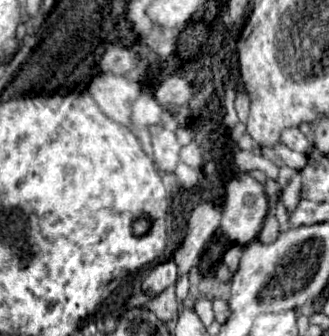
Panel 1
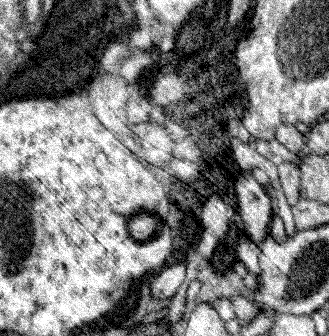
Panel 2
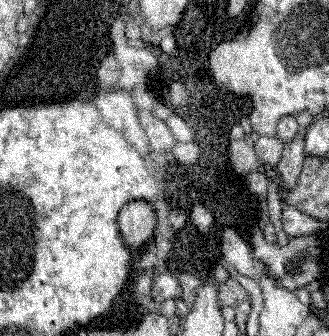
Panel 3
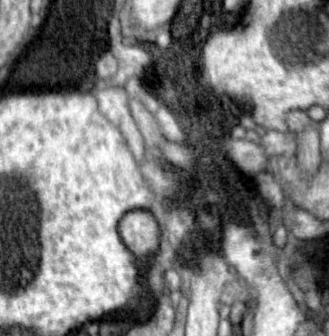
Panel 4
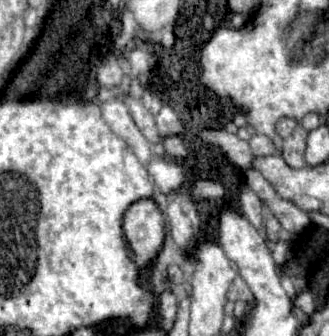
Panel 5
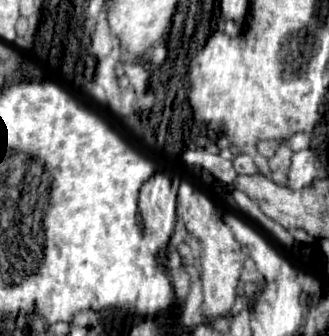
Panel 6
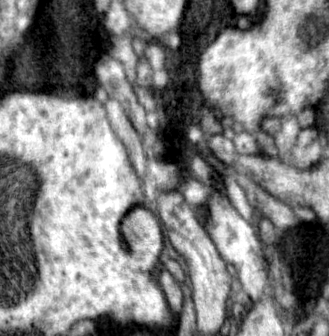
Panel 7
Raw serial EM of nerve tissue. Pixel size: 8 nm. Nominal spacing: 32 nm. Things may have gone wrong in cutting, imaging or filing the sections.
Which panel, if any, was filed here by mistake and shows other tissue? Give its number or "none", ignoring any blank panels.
none

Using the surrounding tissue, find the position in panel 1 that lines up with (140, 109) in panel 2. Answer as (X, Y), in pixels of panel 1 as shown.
(147, 108)

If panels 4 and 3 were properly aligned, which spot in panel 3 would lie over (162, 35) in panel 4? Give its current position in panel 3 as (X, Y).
(167, 39)

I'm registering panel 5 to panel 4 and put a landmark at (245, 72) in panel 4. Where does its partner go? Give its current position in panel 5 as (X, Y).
(248, 72)

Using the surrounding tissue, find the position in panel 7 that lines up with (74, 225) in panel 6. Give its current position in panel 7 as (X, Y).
(61, 241)

